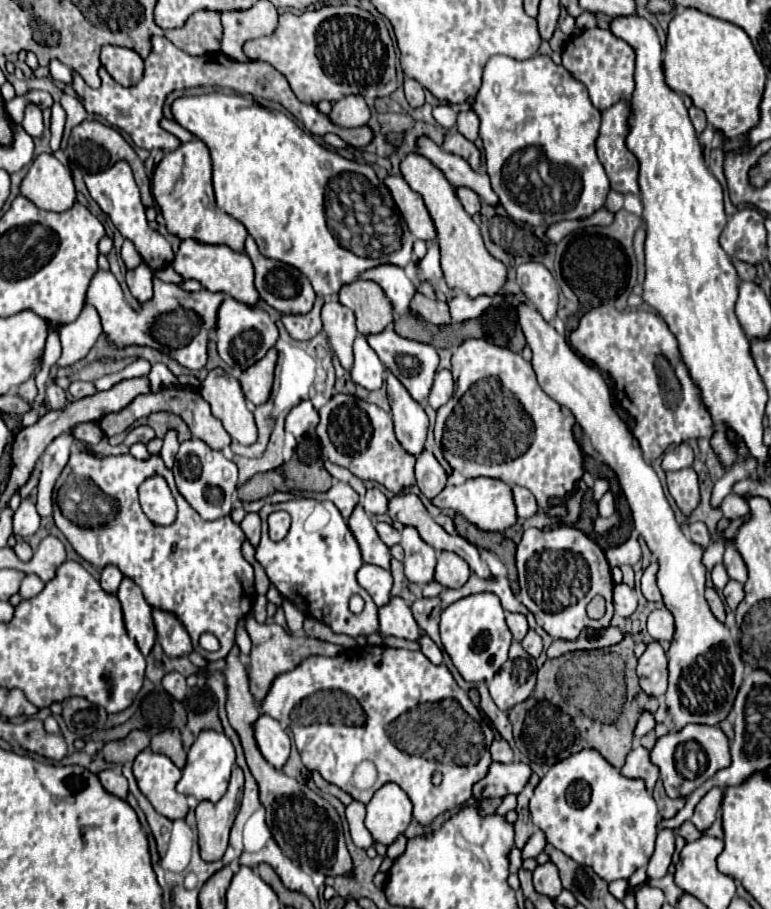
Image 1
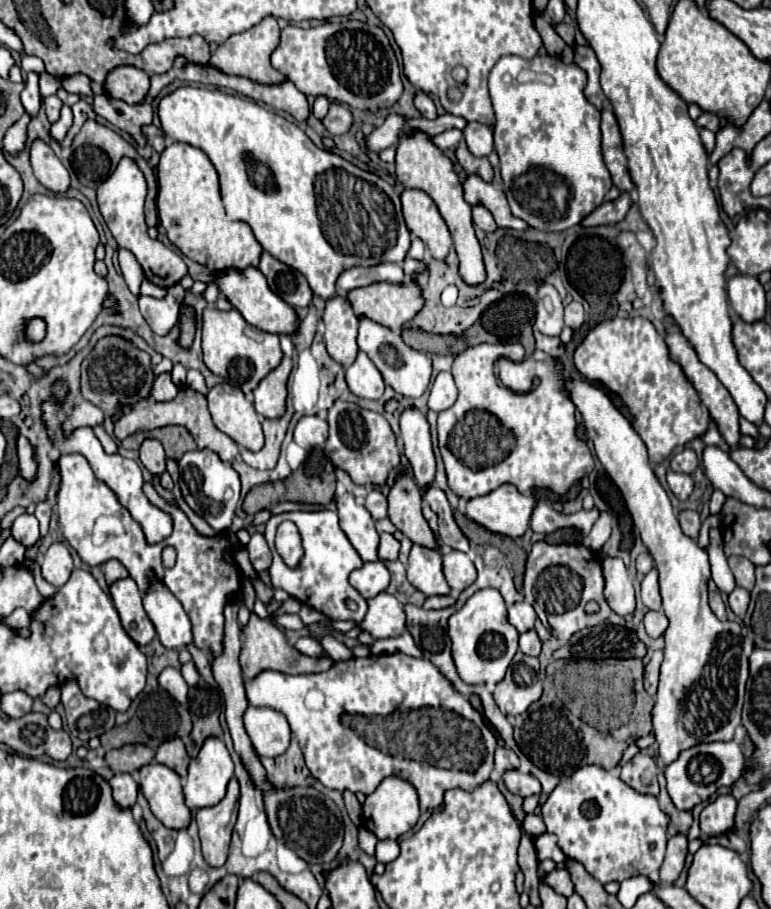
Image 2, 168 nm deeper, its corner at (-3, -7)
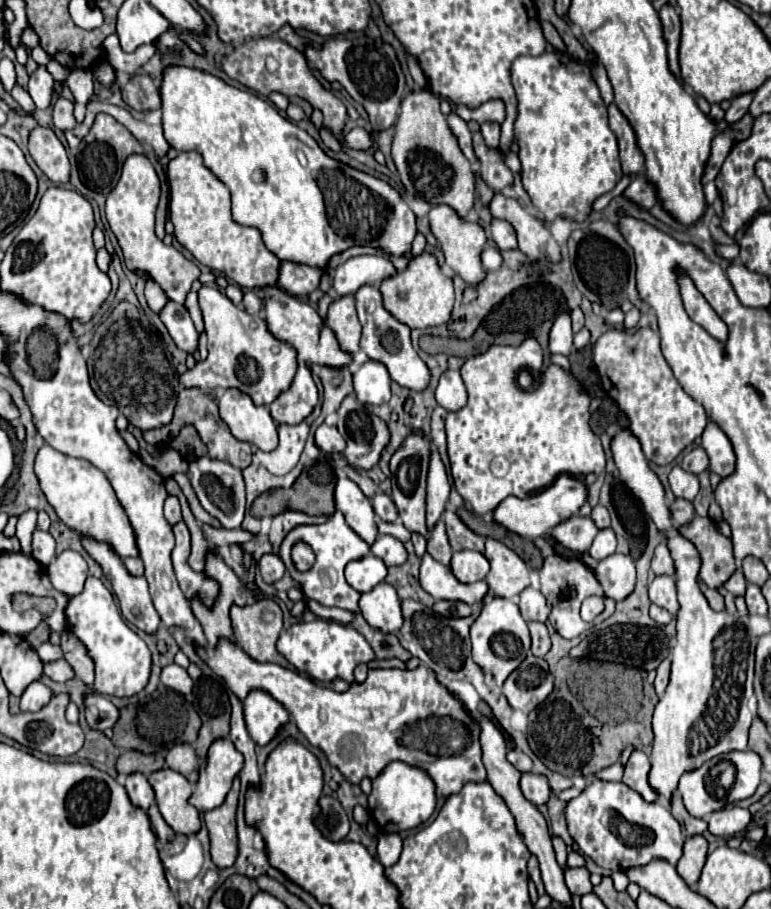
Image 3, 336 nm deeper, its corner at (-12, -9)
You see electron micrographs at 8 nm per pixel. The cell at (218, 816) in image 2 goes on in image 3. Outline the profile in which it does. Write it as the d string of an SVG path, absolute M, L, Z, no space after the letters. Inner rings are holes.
M237 776L226 801L204 815L210 833L210 853L216 867L232 867L238 857L238 837L236 830L236 810L240 794L240 779Z

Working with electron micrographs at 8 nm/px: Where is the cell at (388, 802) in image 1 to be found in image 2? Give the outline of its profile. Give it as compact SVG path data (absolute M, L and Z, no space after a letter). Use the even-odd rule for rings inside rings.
M385 777L379 787L363 803L363 825L377 835L377 839L399 839L419 821L419 797L415 787L401 777Z

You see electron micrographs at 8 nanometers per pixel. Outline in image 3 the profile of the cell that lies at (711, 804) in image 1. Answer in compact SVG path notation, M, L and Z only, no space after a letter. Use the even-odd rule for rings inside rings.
M728 807L722 811L716 811L708 817L708 831L716 837L730 839L738 833L742 833L750 823L750 811L744 807Z

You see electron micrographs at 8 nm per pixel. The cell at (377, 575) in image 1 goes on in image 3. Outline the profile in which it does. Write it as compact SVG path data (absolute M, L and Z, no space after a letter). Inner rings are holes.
M366 555L360 561L352 561L346 565L346 581L360 593L372 591L378 583L382 583L388 575L386 563L374 555Z

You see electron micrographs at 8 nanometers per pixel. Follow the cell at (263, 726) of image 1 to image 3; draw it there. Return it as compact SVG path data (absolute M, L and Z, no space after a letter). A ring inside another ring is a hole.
M252 691L244 701L244 719L252 741L264 747L276 737L278 729L290 721L290 715L268 693Z

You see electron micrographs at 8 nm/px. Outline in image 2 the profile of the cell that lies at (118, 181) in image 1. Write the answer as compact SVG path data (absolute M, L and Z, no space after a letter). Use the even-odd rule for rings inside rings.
M123 157L119 161L115 173L97 189L99 211L107 223L113 239L117 241L117 245L123 249L129 249L137 257L139 265L145 271L145 277L151 283L167 289L167 287L179 283L187 275L187 265L175 251L171 251L169 247L165 247L159 241L151 241L151 237L147 235L147 225L145 225L145 217L143 217L145 197L147 197L147 181L143 177L143 171L129 157Z

